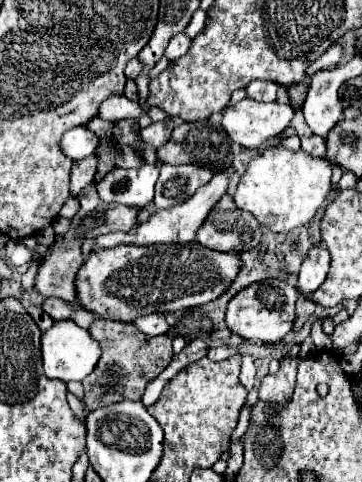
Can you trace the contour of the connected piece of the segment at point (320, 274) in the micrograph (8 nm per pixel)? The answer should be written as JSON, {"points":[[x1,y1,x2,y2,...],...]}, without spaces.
{"points":[[323,243,313,247,307,253,307,257,301,265,301,271,299,271,299,285,297,285,297,289,303,297,307,293,315,291,325,281,327,271,329,271,329,261,331,261,331,257,329,257,329,251]]}

